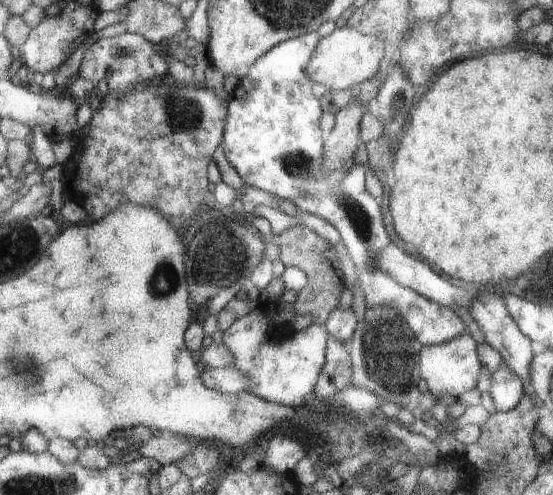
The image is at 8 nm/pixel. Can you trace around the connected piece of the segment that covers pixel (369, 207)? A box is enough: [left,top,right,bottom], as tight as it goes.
[222,31,469,345]

